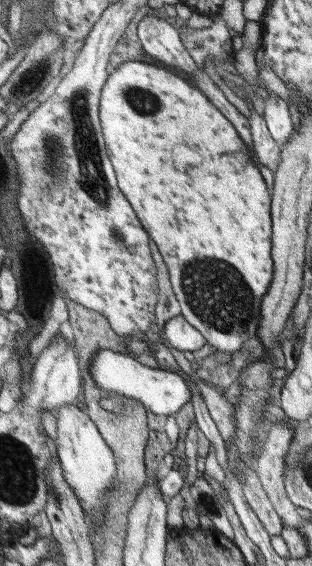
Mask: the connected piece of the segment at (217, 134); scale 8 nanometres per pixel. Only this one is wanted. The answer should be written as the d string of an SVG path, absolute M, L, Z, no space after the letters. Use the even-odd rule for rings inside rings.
M139 60L123 62L114 68L112 75L105 80L103 90L100 92L100 118L101 128L105 134L105 144L109 144L109 156L113 156L113 168L117 168L117 184L121 184L121 192L129 196L129 204L137 208L137 216L141 216L141 224L145 224L145 232L149 232L153 244L157 246L167 270L173 294L181 310L182 318L199 334L207 344L211 344L217 351L231 354L251 336L255 337L255 330L259 321L259 302L267 292L272 279L272 258L269 258L269 196L267 186L263 184L253 160L251 152L237 136L233 126L209 104L205 95L185 79L171 74L162 67L146 64ZM153 176L161 176L161 182L153 182Z

